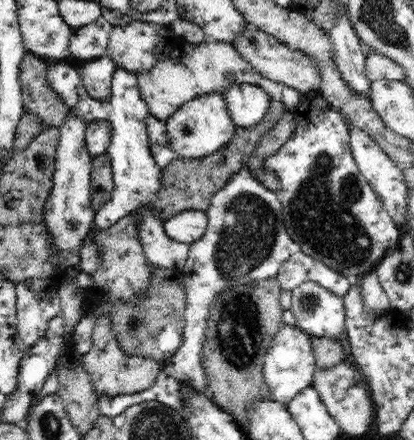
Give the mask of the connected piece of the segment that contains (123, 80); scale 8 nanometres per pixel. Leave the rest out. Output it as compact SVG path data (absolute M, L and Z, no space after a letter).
M64 61L48 65L48 77L51 88L64 100L69 111L79 116L85 125L95 120L105 120L111 124L111 141L106 154L112 164L114 188L102 208L94 215L91 229L80 245L80 265L77 272L93 273L99 263L101 254L97 250L97 244L93 242L95 231L107 229L117 223L122 217L137 211L141 207L154 205L158 200L161 189L162 170L156 165L153 154L149 149L149 136L147 136L147 117L150 113L147 105L141 100L138 89L137 76L127 73L125 68L116 69L112 78L112 91L106 101L97 101L83 88L80 74Z

